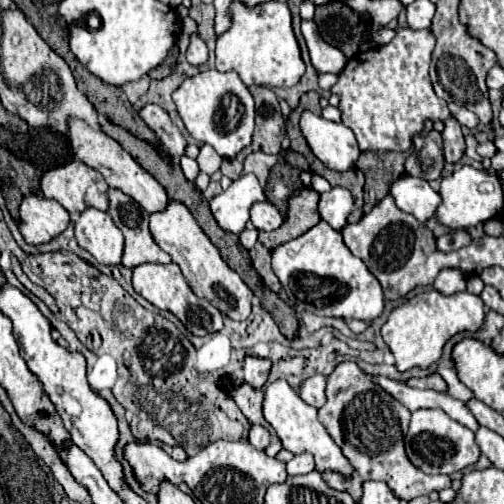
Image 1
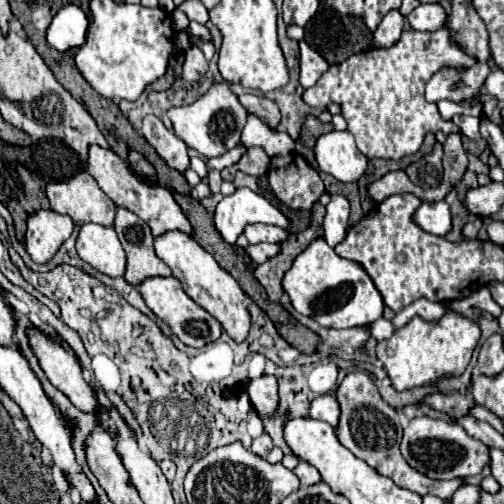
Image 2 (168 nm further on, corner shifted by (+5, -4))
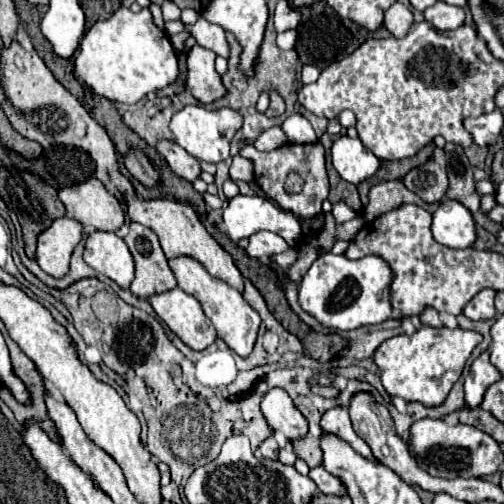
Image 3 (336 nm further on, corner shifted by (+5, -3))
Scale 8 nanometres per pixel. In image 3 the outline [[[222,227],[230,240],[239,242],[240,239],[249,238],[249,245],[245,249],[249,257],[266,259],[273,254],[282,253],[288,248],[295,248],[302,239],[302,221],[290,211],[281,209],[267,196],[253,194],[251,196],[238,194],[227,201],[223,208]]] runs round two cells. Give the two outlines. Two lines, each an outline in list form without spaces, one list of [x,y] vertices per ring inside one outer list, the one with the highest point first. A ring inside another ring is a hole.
[[[238,194],[233,199],[227,201],[227,205],[223,208],[223,224],[222,227],[230,240],[239,242],[240,239],[250,238],[253,233],[263,230],[278,233],[289,248],[295,248],[297,242],[302,239],[301,228],[302,221],[290,211],[281,209],[279,205],[273,203],[267,196],[253,194],[251,196]]]
[[[268,230],[253,233],[249,241],[249,245],[245,251],[249,257],[255,259],[268,260],[271,255],[282,253],[289,248],[288,243],[286,243],[281,235]]]

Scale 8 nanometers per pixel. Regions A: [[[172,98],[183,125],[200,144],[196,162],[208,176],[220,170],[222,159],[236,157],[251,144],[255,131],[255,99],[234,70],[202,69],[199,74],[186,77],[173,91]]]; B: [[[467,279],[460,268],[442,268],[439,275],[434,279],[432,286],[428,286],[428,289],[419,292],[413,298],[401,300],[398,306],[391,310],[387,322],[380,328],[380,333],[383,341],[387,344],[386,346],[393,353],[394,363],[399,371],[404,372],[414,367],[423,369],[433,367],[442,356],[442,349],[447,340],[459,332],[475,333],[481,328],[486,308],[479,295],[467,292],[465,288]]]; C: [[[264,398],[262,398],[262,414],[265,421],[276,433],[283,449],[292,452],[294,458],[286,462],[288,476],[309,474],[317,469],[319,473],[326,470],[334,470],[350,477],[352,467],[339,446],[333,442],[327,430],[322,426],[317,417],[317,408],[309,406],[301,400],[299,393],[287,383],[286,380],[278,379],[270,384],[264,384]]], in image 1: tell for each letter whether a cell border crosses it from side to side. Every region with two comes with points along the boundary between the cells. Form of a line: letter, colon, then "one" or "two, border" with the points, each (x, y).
A: two, border (200, 144), (209, 144), (222, 158)
B: two, border (431, 286), (445, 294), (466, 289)
C: two, border (294, 455), (302, 452), (309, 453), (313, 457), (316, 468)

